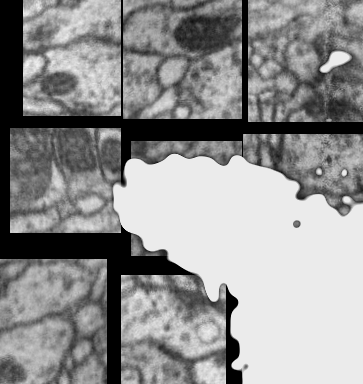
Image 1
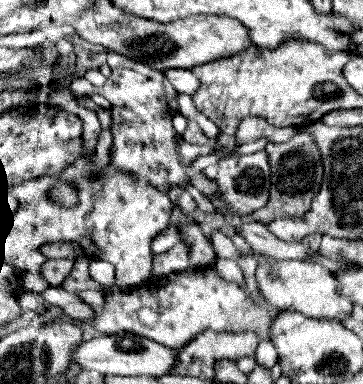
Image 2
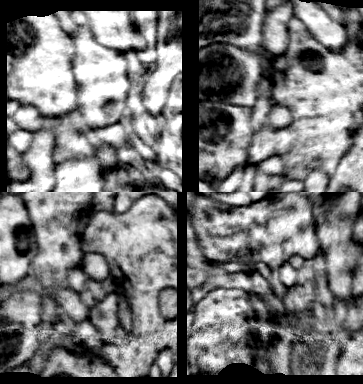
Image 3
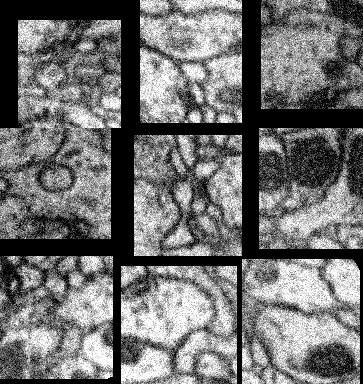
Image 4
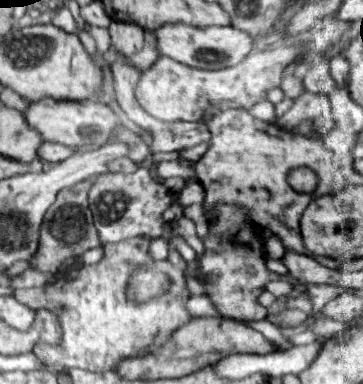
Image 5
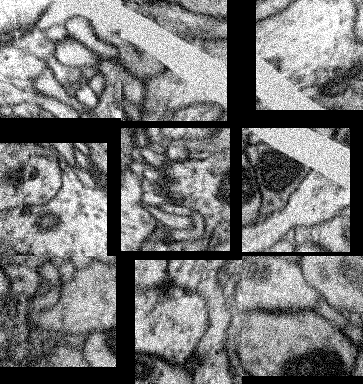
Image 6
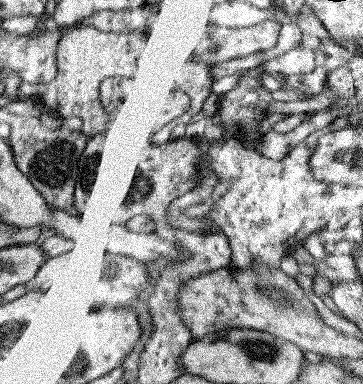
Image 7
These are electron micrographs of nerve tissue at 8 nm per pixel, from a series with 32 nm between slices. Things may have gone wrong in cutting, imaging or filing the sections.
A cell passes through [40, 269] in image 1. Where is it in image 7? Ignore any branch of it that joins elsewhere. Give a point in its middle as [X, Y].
[105, 280]

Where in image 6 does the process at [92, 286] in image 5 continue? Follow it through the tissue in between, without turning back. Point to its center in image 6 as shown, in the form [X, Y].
[318, 24]

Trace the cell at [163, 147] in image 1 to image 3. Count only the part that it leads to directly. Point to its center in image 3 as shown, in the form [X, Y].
[263, 184]

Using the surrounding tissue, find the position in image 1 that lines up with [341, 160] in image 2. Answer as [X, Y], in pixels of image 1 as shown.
[34, 134]

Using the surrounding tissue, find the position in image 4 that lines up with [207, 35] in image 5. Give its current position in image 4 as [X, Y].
[126, 375]

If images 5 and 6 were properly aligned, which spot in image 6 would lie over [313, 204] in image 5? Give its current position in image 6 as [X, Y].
[45, 198]

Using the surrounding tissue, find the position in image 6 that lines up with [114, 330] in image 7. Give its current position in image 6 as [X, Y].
[244, 332]

